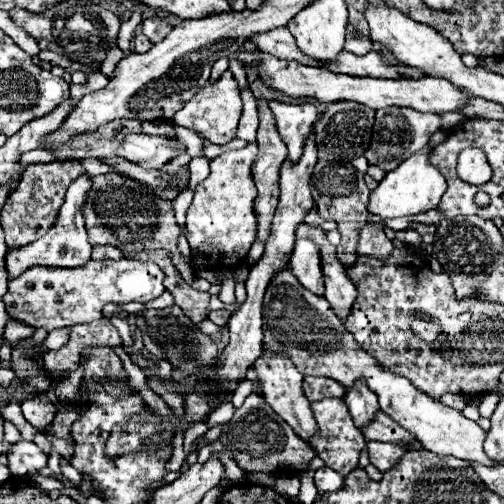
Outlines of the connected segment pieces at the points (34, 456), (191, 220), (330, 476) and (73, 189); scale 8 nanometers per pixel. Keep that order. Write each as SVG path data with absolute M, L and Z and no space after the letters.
M20 440L18 444L10 446L8 452L8 468L14 476L24 476L32 470L44 470L48 464L48 454L44 454L34 442Z
M248 142L240 150L222 152L210 162L210 176L194 190L194 200L186 214L186 236L194 256L202 256L204 268L232 270L240 266L256 240L256 216L252 208L256 186L252 184L250 174L256 156L256 142Z
M318 468L314 474L314 484L320 492L336 492L344 486L344 476L334 472L332 468Z
M80 176L78 180L74 180L66 192L66 200L60 208L60 214L54 222L54 226L44 234L40 236L38 240L34 240L32 244L28 246L22 246L22 248L16 248L16 250L10 250L8 256L6 256L6 264L8 264L8 274L10 278L14 276L20 276L22 272L26 272L28 268L32 266L52 266L52 268L76 268L80 264L86 264L90 260L90 252L92 252L92 246L86 238L86 228L84 228L84 218L82 218L82 204L84 204L84 196L88 192L88 184L90 184L90 178L88 176Z

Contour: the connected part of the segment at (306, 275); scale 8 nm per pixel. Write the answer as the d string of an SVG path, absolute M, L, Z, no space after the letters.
M298 240L290 256L292 272L304 288L316 296L324 296L324 276L320 266L320 252L312 240Z

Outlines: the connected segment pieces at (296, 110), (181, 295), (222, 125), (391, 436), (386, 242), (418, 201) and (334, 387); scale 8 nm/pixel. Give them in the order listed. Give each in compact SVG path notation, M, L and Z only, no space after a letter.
M270 100L270 110L274 112L276 128L288 146L288 158L298 160L302 156L304 136L308 136L314 120L318 118L316 106L310 102L288 104L288 102Z
M154 250L154 252L138 252L138 254L126 254L126 256L136 258L136 260L144 260L144 262L152 260L152 262L160 264L160 268L164 268L164 272L166 272L164 286L174 296L176 304L186 312L186 316L192 318L196 324L208 318L206 312L208 312L208 304L210 304L210 294L198 292L190 284L186 284L186 280L180 276L176 266L172 264L168 252Z
M226 70L214 84L206 82L198 94L192 96L190 102L186 102L186 106L182 110L176 112L176 116L172 118L176 124L186 126L190 130L200 132L206 140L210 140L212 144L226 144L234 138L236 134L236 126L242 114L242 98L240 98L240 88L232 76L230 70Z
M382 410L376 412L374 420L368 422L366 426L360 428L366 440L380 440L380 442L404 442L410 444L412 450L420 450L420 444L416 444L416 440L412 440L412 436L408 436L408 432L404 428L400 428L390 416L386 416Z
M368 224L360 232L360 242L358 242L358 254L360 256L372 256L386 260L392 254L392 240L384 234L382 224Z
M424 148L416 154L412 154L408 160L404 160L398 168L388 172L384 180L378 184L378 188L370 194L368 212L380 216L382 220L388 218L400 218L400 216L412 216L420 212L428 212L438 206L442 194L446 192L446 180L440 176L440 170L430 164L430 148Z
M308 376L304 378L304 392L308 396L308 400L322 400L322 398L328 398L328 396L344 396L344 388L332 380L332 378L324 378L324 376Z

